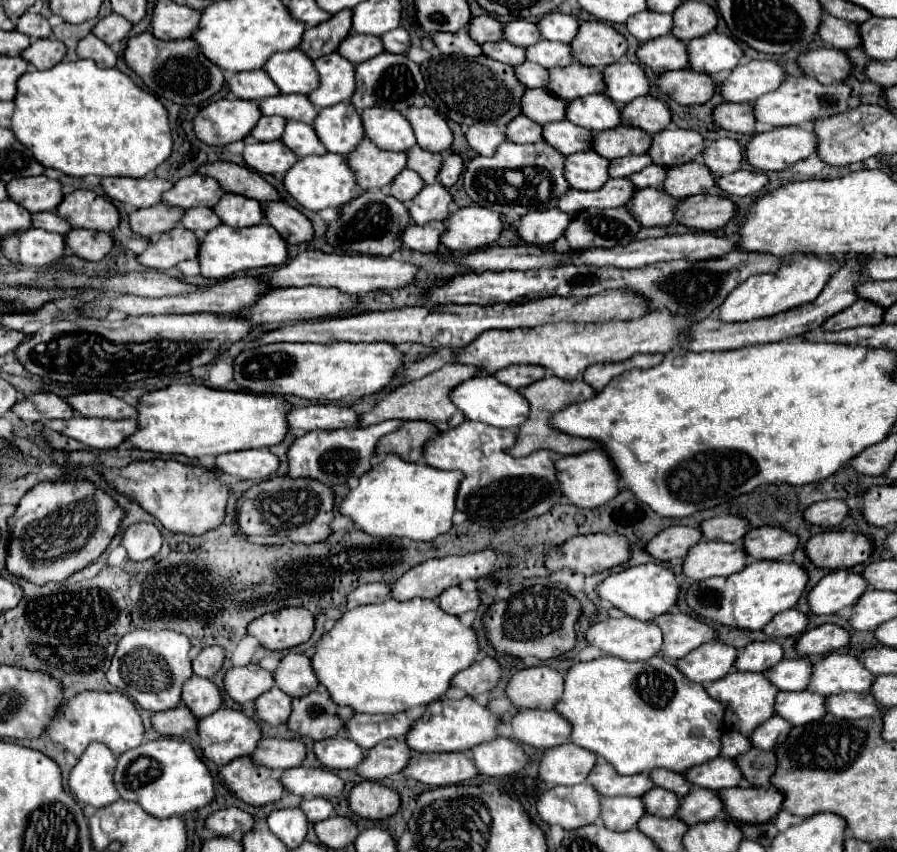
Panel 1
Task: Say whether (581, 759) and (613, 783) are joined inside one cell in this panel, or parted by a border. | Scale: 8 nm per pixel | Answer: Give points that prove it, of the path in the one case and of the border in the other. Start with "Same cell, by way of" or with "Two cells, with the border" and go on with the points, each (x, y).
Two cells, with the border (587, 783), (589, 774), (593, 771), (593, 768), (596, 767), (597, 762), (599, 760)

